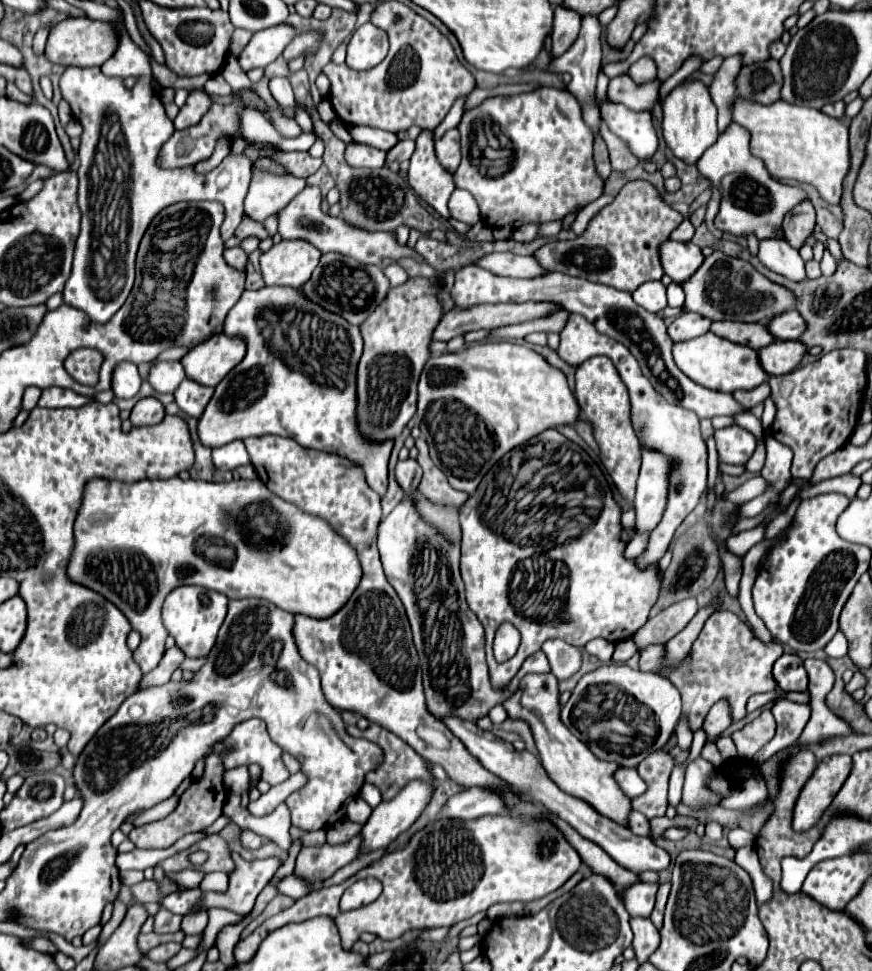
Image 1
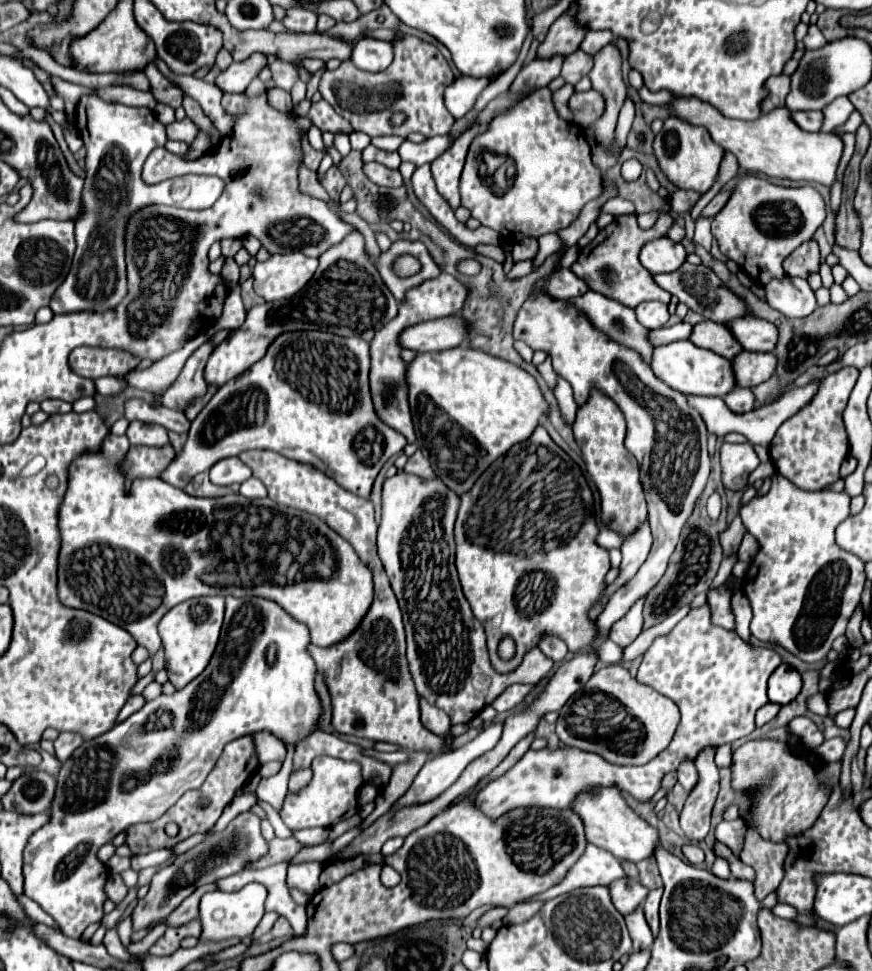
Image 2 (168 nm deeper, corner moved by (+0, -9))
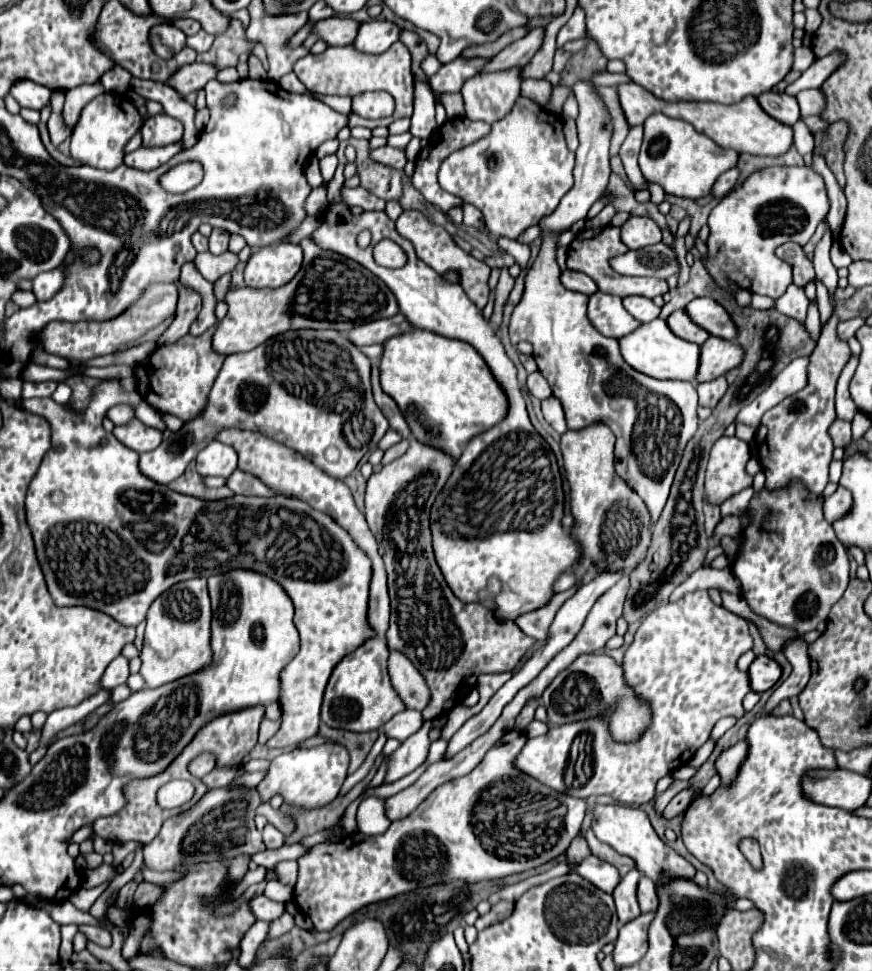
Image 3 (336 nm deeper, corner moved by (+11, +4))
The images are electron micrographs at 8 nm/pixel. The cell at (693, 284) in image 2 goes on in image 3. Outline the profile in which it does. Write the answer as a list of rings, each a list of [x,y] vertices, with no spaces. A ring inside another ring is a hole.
[[[662,243],[638,251],[626,251],[624,255],[610,259],[610,267],[620,275],[646,275],[656,279],[668,279],[680,271],[672,249]]]

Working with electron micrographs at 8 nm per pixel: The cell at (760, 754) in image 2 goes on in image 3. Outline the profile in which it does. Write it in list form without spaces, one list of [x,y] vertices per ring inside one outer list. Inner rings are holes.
[[[740,741],[734,747],[722,751],[722,755],[716,761],[716,771],[720,773],[724,783],[730,783],[736,777],[744,757],[746,757],[746,741]]]

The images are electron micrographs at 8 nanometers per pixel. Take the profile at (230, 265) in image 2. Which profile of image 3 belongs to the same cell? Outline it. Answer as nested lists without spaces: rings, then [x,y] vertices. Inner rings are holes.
[[[214,227],[212,235],[210,235],[210,253],[214,253],[214,255],[224,253],[228,249],[228,237],[230,237],[228,231]]]

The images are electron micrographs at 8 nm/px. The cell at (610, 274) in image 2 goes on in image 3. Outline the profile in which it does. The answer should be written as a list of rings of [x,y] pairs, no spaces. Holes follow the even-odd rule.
[[[606,225],[606,227],[596,229],[596,231],[594,231],[594,229],[592,229],[592,231],[586,229],[586,231],[582,231],[582,233],[570,243],[566,265],[568,265],[568,269],[572,269],[572,271],[582,271],[582,273],[594,277],[594,281],[598,283],[598,289],[600,289],[602,293],[612,293],[612,295],[618,295],[618,297],[642,295],[642,297],[648,297],[648,299],[652,299],[652,297],[656,297],[656,295],[668,293],[668,283],[666,283],[666,281],[658,281],[658,279],[654,279],[654,277],[624,277],[624,275],[614,273],[608,261],[615,256],[626,253],[626,251],[628,251],[628,248],[622,243],[622,239],[620,239],[620,229],[618,229],[618,227]],[[586,233],[588,233],[588,237],[586,237]],[[582,235],[584,235],[584,237],[582,237]],[[582,239],[584,239],[584,249],[582,249]]]

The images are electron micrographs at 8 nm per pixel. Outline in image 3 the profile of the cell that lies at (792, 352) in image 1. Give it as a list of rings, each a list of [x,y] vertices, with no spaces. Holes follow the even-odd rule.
[[[710,337],[700,345],[700,365],[698,365],[698,383],[712,381],[724,375],[728,369],[734,369],[742,363],[742,349],[734,341]]]

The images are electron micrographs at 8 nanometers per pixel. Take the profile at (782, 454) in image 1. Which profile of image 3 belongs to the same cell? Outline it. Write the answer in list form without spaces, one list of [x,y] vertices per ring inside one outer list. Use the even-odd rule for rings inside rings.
[[[798,481],[776,493],[762,489],[750,501],[754,513],[752,525],[744,531],[744,543],[732,567],[750,609],[778,625],[792,627],[798,633],[814,631],[820,621],[826,621],[832,605],[842,597],[848,585],[848,551],[842,541],[838,541],[832,525],[824,519],[822,503],[822,495],[806,491]]]

